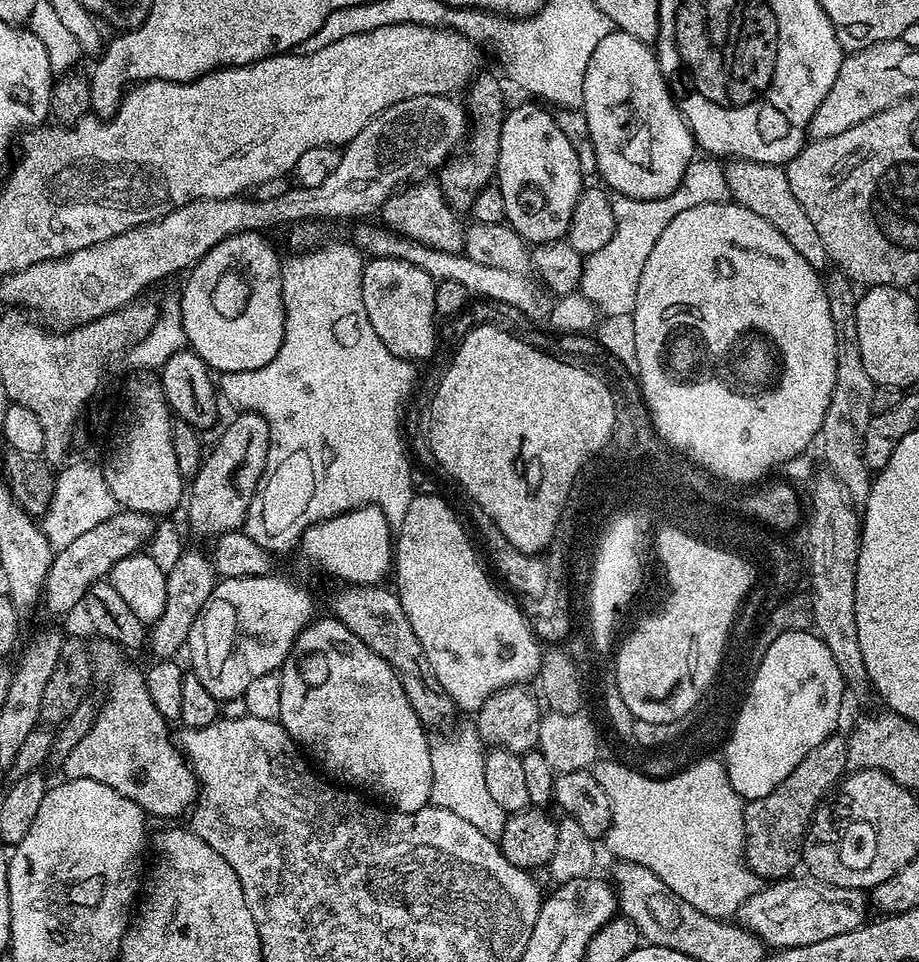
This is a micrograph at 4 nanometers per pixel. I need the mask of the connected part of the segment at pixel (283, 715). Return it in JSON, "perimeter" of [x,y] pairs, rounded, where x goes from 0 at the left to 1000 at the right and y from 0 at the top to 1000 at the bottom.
{"perimeter":[[[349,642],[341,643],[339,648],[333,650],[328,655],[324,659],[324,663],[320,667],[318,678],[309,686],[309,693],[306,694],[303,700],[305,712],[307,713],[307,734],[305,735],[305,743],[303,745],[305,754],[312,759],[316,763],[316,767],[321,769],[323,774],[325,774],[341,791],[344,789],[345,792],[354,798],[351,801],[356,804],[362,812],[369,813],[380,820],[391,821],[396,825],[406,823],[407,826],[415,827],[415,830],[409,828],[415,833],[423,832],[423,834],[418,834],[425,837],[432,844],[454,844],[455,842],[467,839],[469,819],[471,817],[468,765],[461,762],[465,761],[464,754],[457,749],[455,742],[450,742],[450,738],[442,726],[442,717],[437,713],[434,703],[431,702],[431,695],[428,694],[425,690],[420,689],[411,680],[407,680],[407,676],[403,676],[403,672],[398,672],[398,667],[394,667],[384,657],[376,655],[376,651],[371,644],[365,642],[356,642],[357,644],[348,643]]]}

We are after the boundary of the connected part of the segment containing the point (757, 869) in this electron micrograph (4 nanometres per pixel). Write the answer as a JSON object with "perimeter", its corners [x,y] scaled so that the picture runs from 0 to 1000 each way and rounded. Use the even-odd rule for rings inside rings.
{"perimeter":[[[906,763],[899,767],[834,830],[813,833],[810,837],[810,893],[815,904],[828,916],[843,917],[861,912],[873,894],[875,868],[884,856],[884,845],[892,839],[902,821],[911,818],[912,812],[923,798],[923,771],[917,764]]]}

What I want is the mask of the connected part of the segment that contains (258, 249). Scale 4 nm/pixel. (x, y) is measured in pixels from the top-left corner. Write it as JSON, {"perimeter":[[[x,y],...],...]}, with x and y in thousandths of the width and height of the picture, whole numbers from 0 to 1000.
{"perimeter":[[[259,241],[247,245],[209,275],[203,284],[200,305],[194,308],[196,330],[203,361],[224,376],[232,388],[267,387],[289,380],[303,368],[309,350],[309,315],[307,314],[307,266],[296,259],[291,244]]]}

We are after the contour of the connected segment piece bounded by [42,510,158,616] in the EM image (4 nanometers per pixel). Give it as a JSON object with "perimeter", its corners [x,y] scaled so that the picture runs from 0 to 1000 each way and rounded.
{"perimeter":[[[128,530],[122,538],[108,544],[82,560],[76,568],[64,571],[57,579],[57,587],[48,606],[47,631],[52,631],[57,640],[70,640],[77,632],[86,633],[96,611],[112,604],[122,589],[133,584],[133,580],[153,573],[164,562],[171,548],[171,542],[164,535]]]}

